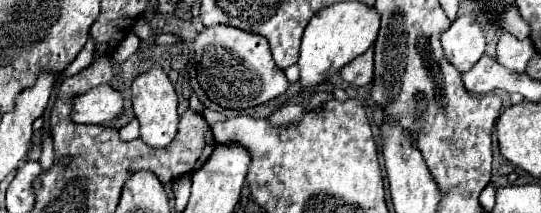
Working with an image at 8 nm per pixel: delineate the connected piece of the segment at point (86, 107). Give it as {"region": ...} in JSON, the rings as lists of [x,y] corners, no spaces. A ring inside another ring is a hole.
{"region":[[[98,85],[76,97],[70,119],[74,123],[98,125],[116,119],[122,111],[124,111],[122,93],[114,91],[110,85]]]}

